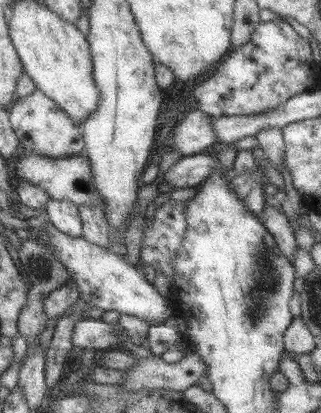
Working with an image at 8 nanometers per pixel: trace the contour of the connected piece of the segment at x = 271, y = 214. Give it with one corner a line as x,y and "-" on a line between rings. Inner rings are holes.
267,204
264,208
262,217
264,219
266,229
277,241
281,254
283,254
283,256
292,263
294,261
298,245
295,243
297,238
295,238
295,233
291,230
291,225
289,225
287,215
285,215
283,209
275,208
274,206

